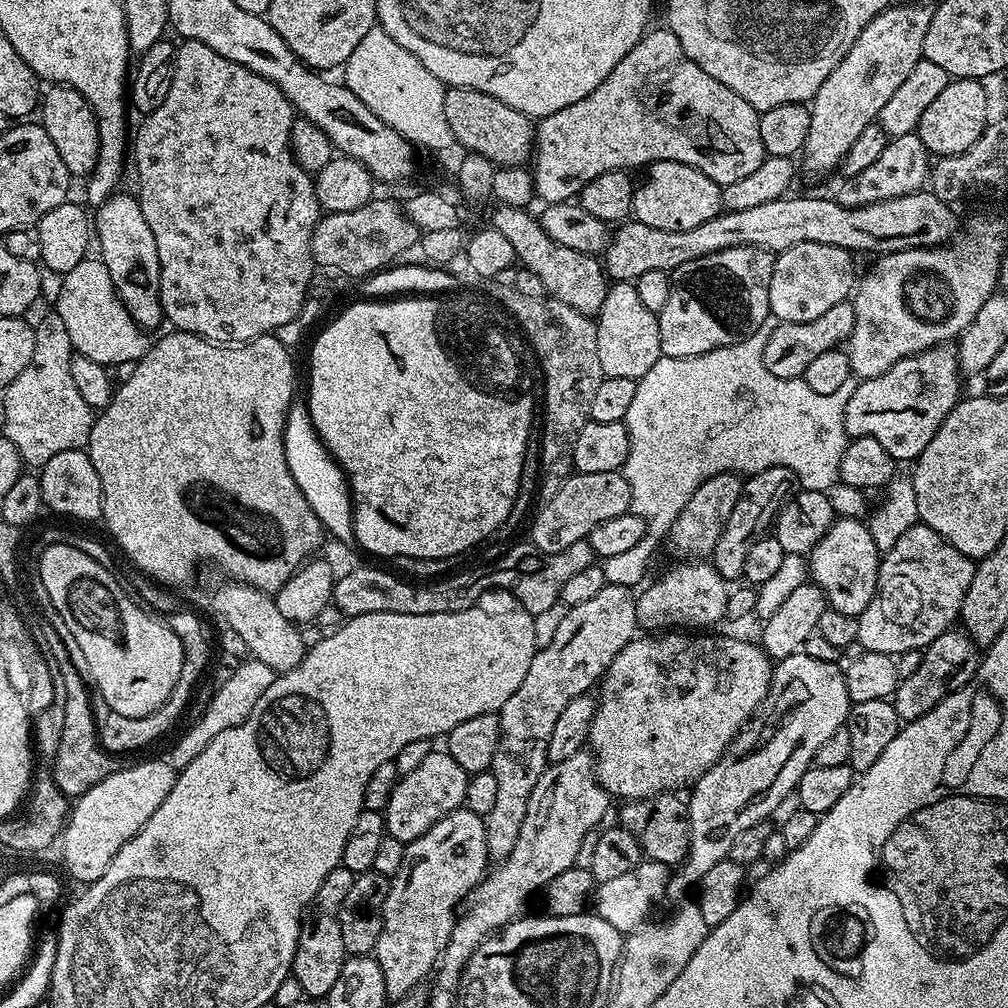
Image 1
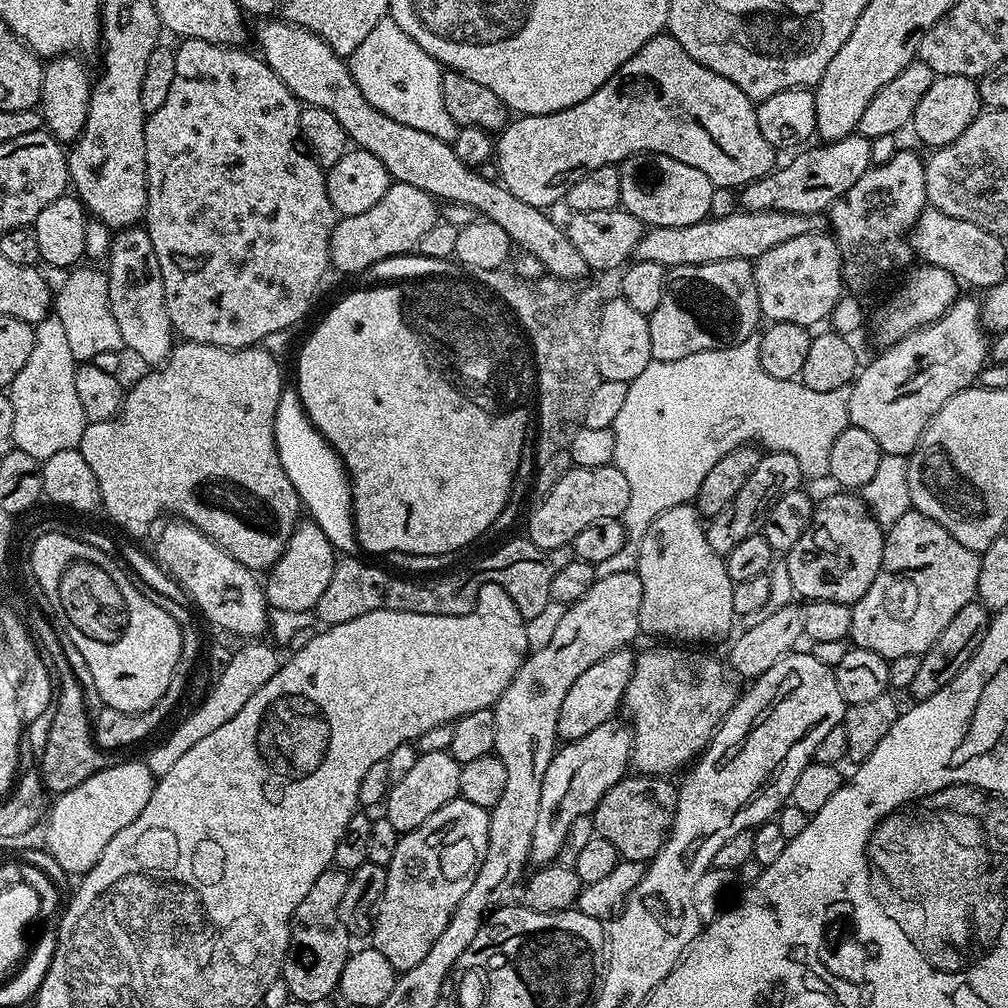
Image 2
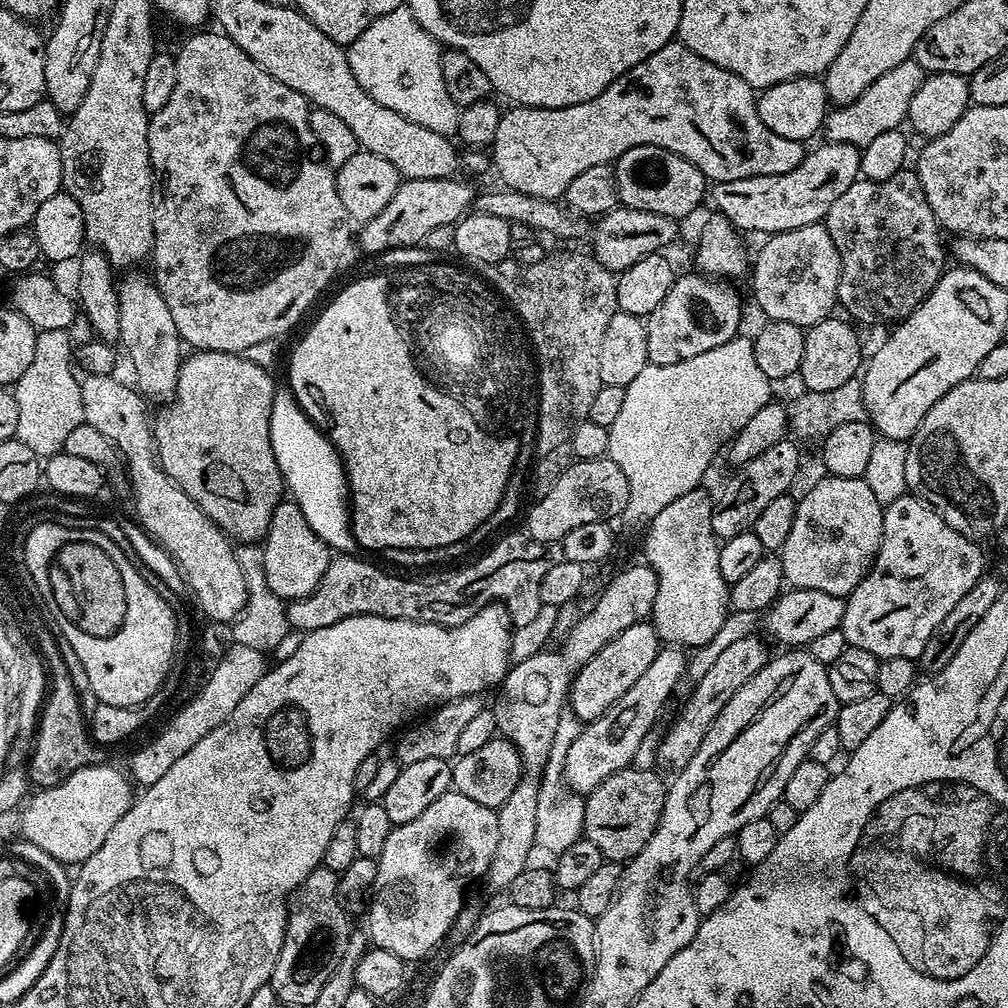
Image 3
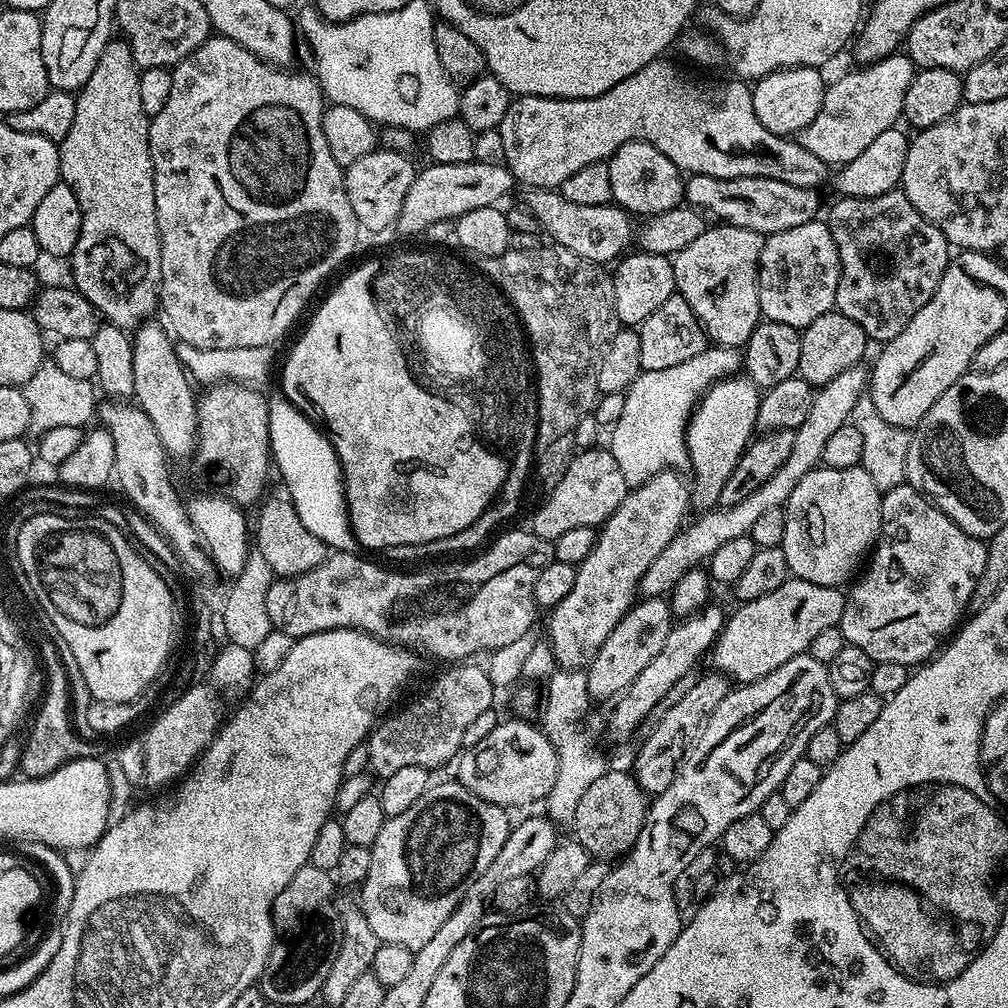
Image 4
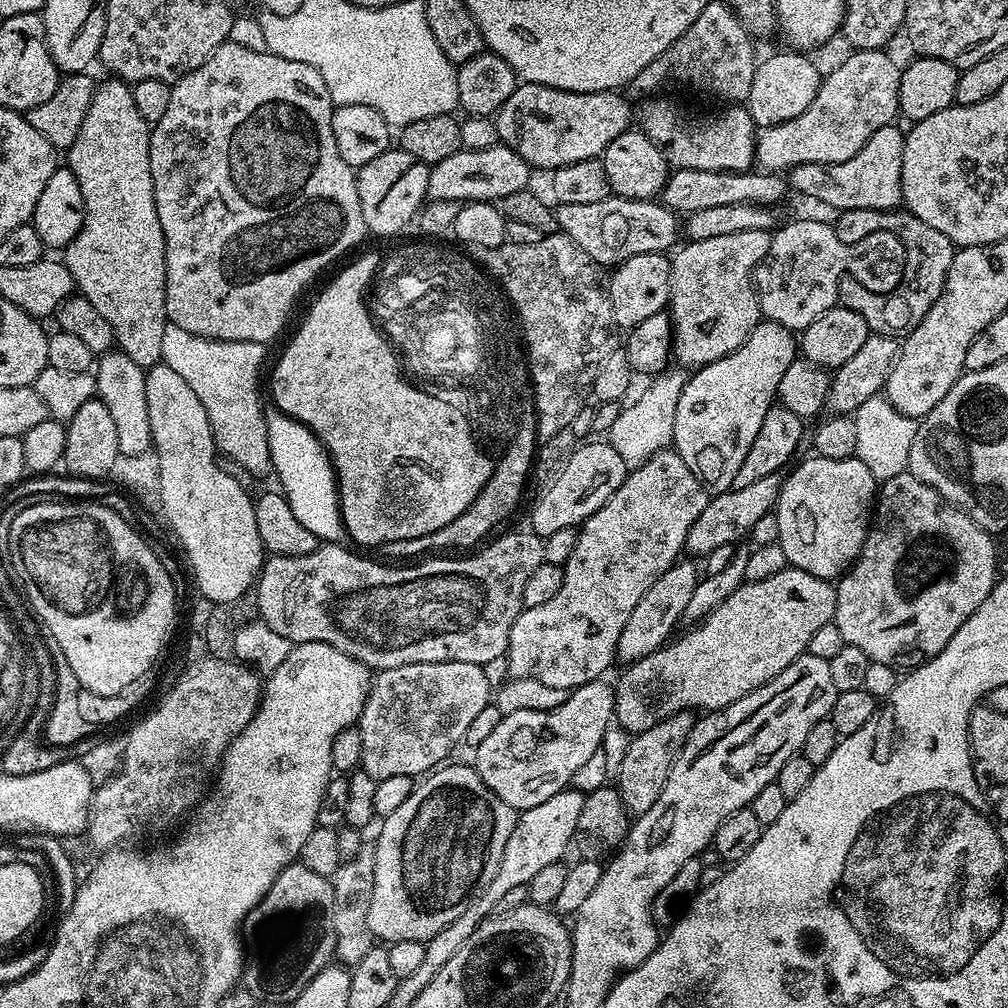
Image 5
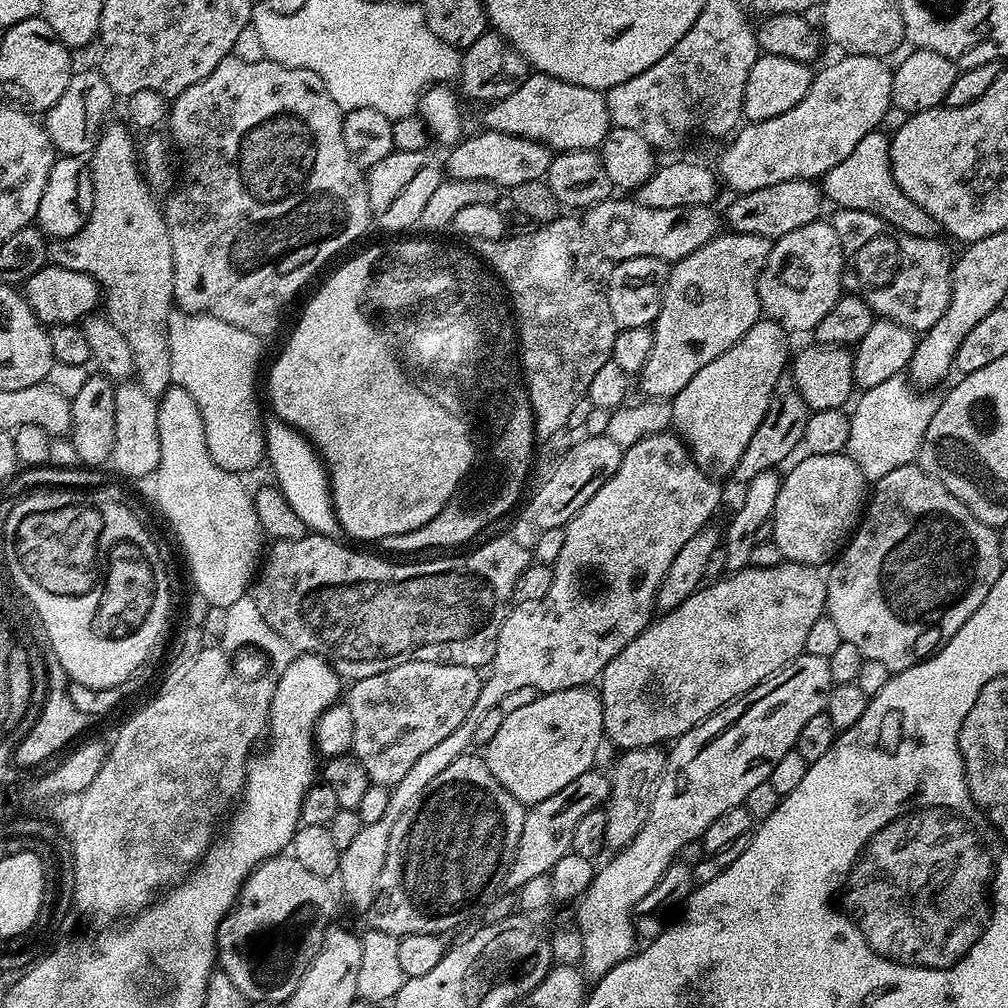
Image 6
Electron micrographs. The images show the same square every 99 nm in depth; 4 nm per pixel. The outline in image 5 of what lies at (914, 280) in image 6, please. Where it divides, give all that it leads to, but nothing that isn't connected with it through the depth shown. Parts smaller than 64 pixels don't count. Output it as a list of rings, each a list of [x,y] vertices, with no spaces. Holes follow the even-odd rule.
[[[872,210],[872,228],[875,232],[890,230],[890,234],[900,232],[900,236],[904,236],[904,244],[908,244],[908,260],[912,260],[912,264],[916,264],[916,284],[920,284],[920,296],[916,296],[916,292],[912,292],[912,296],[890,294],[890,298],[892,298],[890,304],[894,306],[894,310],[872,314],[872,325],[868,328],[869,333],[882,336],[884,322],[894,328],[906,326],[906,324],[918,326],[918,322],[922,322],[922,318],[926,318],[926,310],[930,310],[930,306],[934,306],[934,302],[938,302],[938,294],[942,294],[946,274],[950,270],[950,262],[956,257],[957,249],[950,242],[950,238],[946,238],[946,234],[934,230],[934,226],[926,226],[926,222],[922,222],[922,218],[918,218],[907,210],[886,212]],[[896,306],[900,306],[900,308],[896,310]]]

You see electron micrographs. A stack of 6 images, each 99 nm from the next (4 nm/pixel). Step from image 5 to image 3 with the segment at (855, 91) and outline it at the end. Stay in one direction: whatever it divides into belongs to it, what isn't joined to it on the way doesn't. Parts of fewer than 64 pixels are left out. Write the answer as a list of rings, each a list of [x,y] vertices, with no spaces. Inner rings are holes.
[[[914,58],[898,62],[898,66],[894,66],[894,70],[886,70],[878,82],[870,82],[854,102],[841,104],[829,111],[824,118],[823,139],[834,144],[852,144],[863,150],[878,138],[878,134],[897,131],[900,123],[903,125],[907,121],[910,98],[914,98],[914,90],[922,86],[925,75],[924,67]]]

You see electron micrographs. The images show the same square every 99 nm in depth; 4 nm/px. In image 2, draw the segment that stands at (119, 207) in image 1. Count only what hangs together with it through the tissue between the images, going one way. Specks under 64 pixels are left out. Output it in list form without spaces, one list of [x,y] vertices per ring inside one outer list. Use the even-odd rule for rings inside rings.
[[[133,226],[117,231],[112,237],[112,246],[106,259],[106,275],[108,279],[108,306],[112,309],[114,319],[118,322],[124,339],[124,348],[132,351],[148,366],[163,364],[168,353],[174,347],[174,329],[170,322],[170,314],[166,314],[166,294],[162,286],[162,270],[158,266],[158,254],[154,254],[154,242],[150,242],[147,227]]]

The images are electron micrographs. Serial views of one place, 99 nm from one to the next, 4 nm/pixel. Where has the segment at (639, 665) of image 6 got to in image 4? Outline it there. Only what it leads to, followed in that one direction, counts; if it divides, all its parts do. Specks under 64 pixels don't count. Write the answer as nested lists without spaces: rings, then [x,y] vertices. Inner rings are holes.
[[[790,578],[782,582],[778,590],[762,594],[762,598],[743,601],[740,609],[725,619],[724,629],[712,645],[711,667],[737,685],[749,684],[778,670],[778,666],[790,662],[790,658],[805,655],[821,630],[839,625],[845,599],[840,588]]]

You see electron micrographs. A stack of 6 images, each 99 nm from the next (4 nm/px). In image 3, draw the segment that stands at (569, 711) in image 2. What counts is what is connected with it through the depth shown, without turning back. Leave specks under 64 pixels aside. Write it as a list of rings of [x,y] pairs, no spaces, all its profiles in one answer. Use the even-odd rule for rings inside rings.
[[[651,622],[626,626],[618,638],[606,642],[606,646],[602,646],[602,650],[578,670],[568,690],[567,707],[582,722],[602,718],[602,714],[606,714],[606,710],[610,710],[610,706],[614,706],[614,702],[618,702],[638,678],[642,678],[642,673],[649,668],[650,662],[654,662],[661,647],[662,641]]]

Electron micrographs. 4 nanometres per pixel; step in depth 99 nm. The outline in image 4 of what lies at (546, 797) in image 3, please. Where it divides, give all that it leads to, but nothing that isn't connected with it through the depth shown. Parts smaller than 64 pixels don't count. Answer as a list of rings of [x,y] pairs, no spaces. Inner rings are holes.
[[[538,642],[526,658],[523,679],[528,682],[544,680],[542,711],[538,720],[548,735],[548,741],[557,746],[572,744],[572,760],[561,758],[558,762],[558,776],[554,778],[554,786],[550,786],[550,794],[546,798],[548,819],[557,826],[568,826],[571,825],[574,810],[578,810],[578,802],[582,794],[586,794],[590,782],[594,782],[594,778],[602,778],[606,770],[603,758],[595,752],[587,734],[584,733],[584,715],[588,712],[588,704],[590,705],[588,673],[584,670],[561,668],[556,663],[556,655],[551,647],[547,643]]]

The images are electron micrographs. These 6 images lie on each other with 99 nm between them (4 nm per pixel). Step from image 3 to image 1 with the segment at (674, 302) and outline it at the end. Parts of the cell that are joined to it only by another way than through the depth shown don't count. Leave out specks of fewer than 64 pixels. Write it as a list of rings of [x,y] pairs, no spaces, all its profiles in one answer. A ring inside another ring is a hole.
[[[734,246],[726,250],[718,250],[714,254],[706,254],[702,258],[694,258],[694,262],[682,262],[682,266],[678,266],[670,274],[672,277],[670,298],[658,314],[661,356],[670,358],[701,356],[742,342],[750,334],[754,334],[770,314],[768,310],[770,274],[773,270],[773,253],[767,248],[754,246]]]

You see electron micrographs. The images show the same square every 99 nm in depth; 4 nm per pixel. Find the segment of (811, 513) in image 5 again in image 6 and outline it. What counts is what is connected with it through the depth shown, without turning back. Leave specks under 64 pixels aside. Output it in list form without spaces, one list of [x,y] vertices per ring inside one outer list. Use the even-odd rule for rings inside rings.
[[[844,452],[821,456],[808,454],[805,457],[805,460],[798,461],[788,473],[783,473],[778,502],[772,511],[773,541],[785,561],[824,566],[843,549],[860,523],[866,507],[866,481],[856,463]]]

